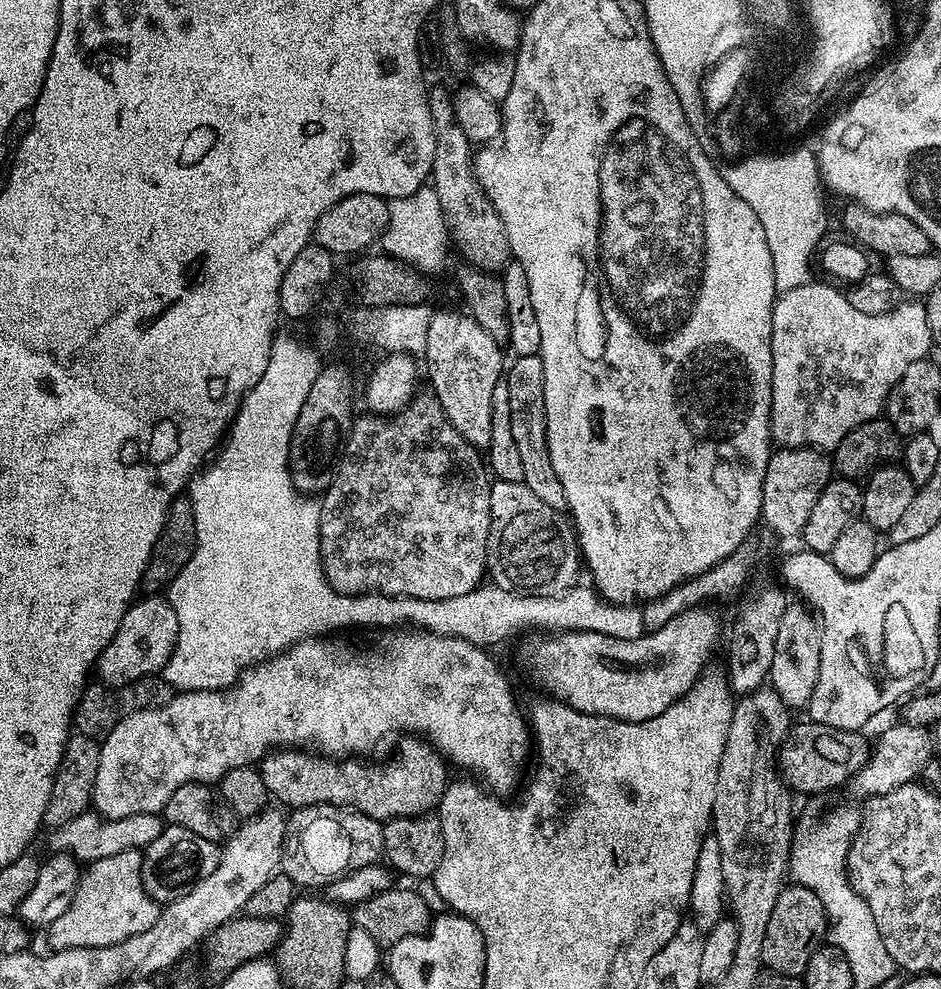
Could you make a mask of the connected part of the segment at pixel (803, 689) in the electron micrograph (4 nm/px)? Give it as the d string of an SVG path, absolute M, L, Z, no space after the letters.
M789 603L778 622L778 638L774 641L774 662L770 677L771 691L777 692L784 707L789 710L807 709L814 694L820 669L820 634L818 620L803 603Z

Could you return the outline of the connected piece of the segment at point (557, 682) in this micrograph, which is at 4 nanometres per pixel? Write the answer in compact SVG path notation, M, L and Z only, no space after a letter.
M707 607L688 608L679 616L672 617L660 628L645 631L636 638L614 638L609 634L594 632L556 632L532 634L520 648L520 656L528 672L563 704L586 714L610 716L613 720L642 722L661 716L676 700L682 699L697 680L704 675L711 648L716 644L716 616Z

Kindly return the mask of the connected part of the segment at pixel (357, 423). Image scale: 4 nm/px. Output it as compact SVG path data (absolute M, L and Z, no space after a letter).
M420 390L412 397L412 400L405 406L402 411L395 414L367 414L368 416L357 415L352 421L352 429L348 435L348 441L344 447L344 454L340 458L340 463L336 465L332 481L328 487L328 491L323 493L320 500L320 557L324 563L324 573L330 582L330 586L339 592L345 592L347 596L359 596L365 592L379 592L381 596L405 596L411 600L445 600L446 598L458 598L465 596L481 587L482 581L486 576L488 566L488 539L490 538L490 483L489 473L486 471L485 461L482 459L481 453L473 446L466 442L466 438L462 438L462 434L458 434L458 430L454 430L454 426L446 418L446 414L442 410L442 406L438 402L438 398L431 391Z

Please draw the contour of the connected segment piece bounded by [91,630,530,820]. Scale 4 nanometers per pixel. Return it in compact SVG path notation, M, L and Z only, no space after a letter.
M392 630L380 640L377 648L347 648L344 644L335 644L332 638L307 638L299 640L296 644L284 649L276 656L259 661L244 669L239 680L229 688L217 691L202 690L201 692L182 692L173 695L170 702L160 708L143 708L137 712L130 712L121 724L114 726L107 736L103 737L100 745L100 762L98 764L97 780L93 786L91 803L95 811L107 820L128 818L130 814L143 812L163 813L166 802L170 802L170 794L178 790L178 786L187 784L211 785L218 782L230 770L238 766L256 766L268 755L270 750L283 748L298 748L301 750L315 750L325 756L333 758L360 758L365 754L372 754L379 744L387 742L391 736L399 737L401 734L415 734L428 743L434 745L449 765L457 764L465 768L473 777L479 778L493 793L515 793L521 787L520 775L524 772L524 763L530 760L530 724L520 713L516 705L516 696L512 693L512 684L508 676L487 656L485 649L479 644L472 644L463 636L441 636L435 632L423 630Z

